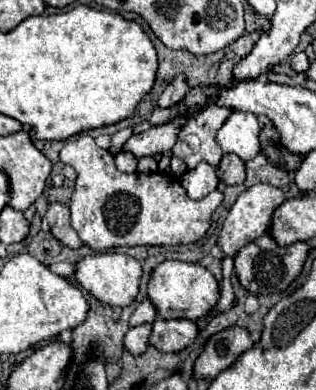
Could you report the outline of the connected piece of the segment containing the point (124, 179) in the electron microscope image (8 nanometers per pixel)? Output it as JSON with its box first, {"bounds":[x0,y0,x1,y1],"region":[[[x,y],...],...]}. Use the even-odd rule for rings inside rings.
{"bounds":[60,134,222,252],"region":[[[80,134],[74,142],[68,142],[60,150],[62,164],[68,164],[76,170],[76,190],[70,202],[70,224],[78,232],[80,240],[96,252],[116,248],[116,246],[170,246],[170,244],[190,244],[200,240],[210,224],[214,210],[222,204],[222,192],[214,190],[204,200],[188,198],[180,180],[170,174],[122,174],[114,164],[114,156],[100,148],[92,136]]]}

